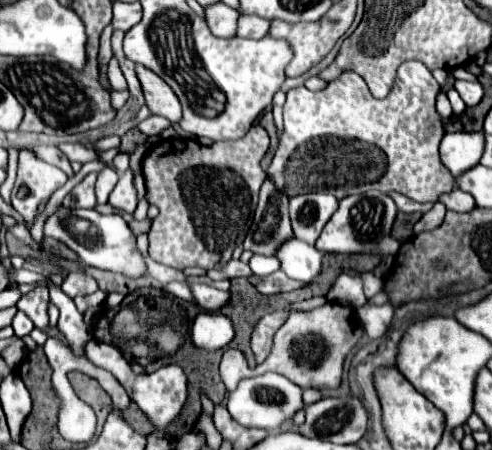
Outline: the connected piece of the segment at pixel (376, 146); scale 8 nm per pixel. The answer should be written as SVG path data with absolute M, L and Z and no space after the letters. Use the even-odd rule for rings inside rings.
M413 60L399 66L393 92L385 100L375 100L361 76L353 72L343 72L319 92L311 92L305 86L291 88L283 106L285 132L281 136L279 152L275 154L267 174L273 176L277 188L281 188L287 196L325 192L333 194L335 198L345 198L351 194L379 190L383 194L399 192L415 202L437 202L441 194L451 192L455 186L453 176L439 162L439 142L445 134L441 118L435 110L435 98L439 90L441 88L431 72L421 62ZM317 138L341 142L309 142Z

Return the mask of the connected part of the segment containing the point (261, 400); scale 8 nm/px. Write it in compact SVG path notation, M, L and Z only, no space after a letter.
M265 372L255 378L245 378L239 382L237 390L229 394L227 398L227 410L241 426L253 426L263 428L269 434L279 434L281 426L295 416L297 410L305 406L303 402L303 390L293 384L289 378L277 374L277 372Z

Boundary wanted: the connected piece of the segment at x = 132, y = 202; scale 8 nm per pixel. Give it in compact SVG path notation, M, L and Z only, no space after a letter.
M127 170L117 186L113 188L111 196L109 196L109 204L121 212L127 212L127 214L133 214L135 208L137 208L137 192L133 188L133 174L131 170Z

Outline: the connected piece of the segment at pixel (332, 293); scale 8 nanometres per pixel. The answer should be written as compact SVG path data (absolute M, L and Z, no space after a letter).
M341 274L341 278L337 278L337 282L333 284L333 290L329 290L327 300L345 302L353 308L359 308L367 302L367 298L359 298L359 294L363 294L363 280L359 276Z

